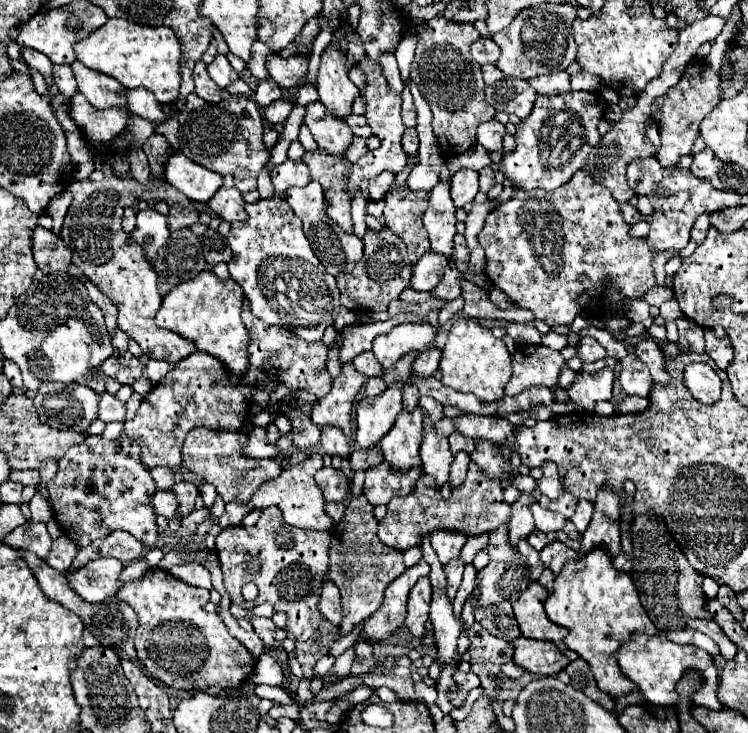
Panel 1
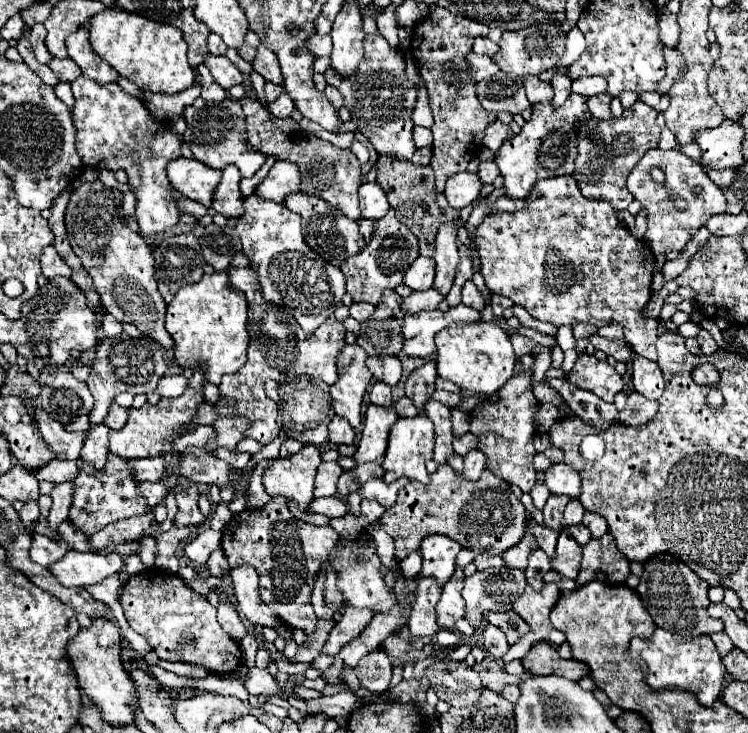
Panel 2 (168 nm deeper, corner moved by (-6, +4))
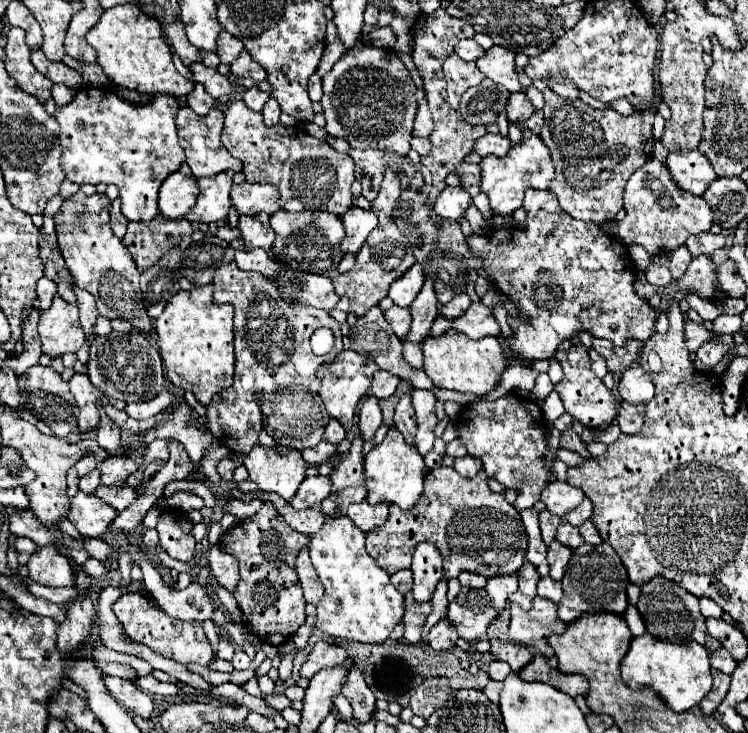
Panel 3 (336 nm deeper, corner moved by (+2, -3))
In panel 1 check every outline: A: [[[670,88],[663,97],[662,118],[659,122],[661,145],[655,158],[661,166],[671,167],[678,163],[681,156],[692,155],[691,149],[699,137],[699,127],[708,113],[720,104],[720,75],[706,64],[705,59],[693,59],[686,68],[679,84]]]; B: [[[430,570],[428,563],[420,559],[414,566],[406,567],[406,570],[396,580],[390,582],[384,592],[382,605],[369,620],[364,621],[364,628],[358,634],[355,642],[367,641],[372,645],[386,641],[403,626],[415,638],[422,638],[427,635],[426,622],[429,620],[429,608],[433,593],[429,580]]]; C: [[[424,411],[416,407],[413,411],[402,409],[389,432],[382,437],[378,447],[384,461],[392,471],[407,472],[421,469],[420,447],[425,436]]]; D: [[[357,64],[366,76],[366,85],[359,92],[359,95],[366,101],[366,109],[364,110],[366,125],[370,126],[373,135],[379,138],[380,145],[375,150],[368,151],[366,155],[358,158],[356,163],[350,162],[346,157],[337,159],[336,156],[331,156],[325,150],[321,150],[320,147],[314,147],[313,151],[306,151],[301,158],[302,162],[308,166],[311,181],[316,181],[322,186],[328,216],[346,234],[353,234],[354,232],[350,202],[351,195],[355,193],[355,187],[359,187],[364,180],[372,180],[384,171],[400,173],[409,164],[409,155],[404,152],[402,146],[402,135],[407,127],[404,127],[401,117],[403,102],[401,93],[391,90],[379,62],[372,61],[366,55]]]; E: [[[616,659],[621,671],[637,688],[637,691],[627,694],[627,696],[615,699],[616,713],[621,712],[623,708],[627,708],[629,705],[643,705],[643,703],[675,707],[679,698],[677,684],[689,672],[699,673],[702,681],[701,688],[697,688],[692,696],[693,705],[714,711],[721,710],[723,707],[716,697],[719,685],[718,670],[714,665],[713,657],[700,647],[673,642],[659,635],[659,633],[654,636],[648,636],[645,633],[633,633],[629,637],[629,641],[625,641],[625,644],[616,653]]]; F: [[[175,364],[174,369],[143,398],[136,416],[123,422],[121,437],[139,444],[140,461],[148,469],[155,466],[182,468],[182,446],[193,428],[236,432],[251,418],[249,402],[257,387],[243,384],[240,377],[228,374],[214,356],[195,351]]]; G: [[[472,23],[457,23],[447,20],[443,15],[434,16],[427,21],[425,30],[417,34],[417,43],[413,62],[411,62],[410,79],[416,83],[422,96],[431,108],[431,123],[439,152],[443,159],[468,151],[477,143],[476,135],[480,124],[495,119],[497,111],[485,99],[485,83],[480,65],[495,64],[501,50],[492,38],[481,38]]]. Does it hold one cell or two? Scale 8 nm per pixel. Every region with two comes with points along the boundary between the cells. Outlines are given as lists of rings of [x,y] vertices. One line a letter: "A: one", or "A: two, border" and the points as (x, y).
A: one
B: two, border (428, 577), (422, 576), (411, 588), (406, 601), (404, 625)
C: one
D: two, border (353, 163), (347, 181), (347, 189), (350, 195)
E: one
F: one
G: two, border (479, 36), (469, 48), (470, 56), (479, 65)

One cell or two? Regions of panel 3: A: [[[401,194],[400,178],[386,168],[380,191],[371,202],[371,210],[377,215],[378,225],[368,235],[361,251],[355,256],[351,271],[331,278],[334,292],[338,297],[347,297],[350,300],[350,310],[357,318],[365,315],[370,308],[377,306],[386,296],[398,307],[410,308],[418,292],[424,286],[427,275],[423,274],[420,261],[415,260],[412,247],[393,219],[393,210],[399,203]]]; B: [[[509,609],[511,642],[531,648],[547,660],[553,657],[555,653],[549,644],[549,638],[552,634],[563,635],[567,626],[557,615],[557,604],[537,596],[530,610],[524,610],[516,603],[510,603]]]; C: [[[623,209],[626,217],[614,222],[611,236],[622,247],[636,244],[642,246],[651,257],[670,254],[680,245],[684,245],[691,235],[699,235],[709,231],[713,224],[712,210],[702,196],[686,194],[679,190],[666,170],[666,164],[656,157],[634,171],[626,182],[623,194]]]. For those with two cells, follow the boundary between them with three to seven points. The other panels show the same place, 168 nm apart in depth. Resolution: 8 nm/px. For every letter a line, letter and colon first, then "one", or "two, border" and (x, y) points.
A: two, border (418, 261), (388, 288), (387, 295)
B: one
C: one

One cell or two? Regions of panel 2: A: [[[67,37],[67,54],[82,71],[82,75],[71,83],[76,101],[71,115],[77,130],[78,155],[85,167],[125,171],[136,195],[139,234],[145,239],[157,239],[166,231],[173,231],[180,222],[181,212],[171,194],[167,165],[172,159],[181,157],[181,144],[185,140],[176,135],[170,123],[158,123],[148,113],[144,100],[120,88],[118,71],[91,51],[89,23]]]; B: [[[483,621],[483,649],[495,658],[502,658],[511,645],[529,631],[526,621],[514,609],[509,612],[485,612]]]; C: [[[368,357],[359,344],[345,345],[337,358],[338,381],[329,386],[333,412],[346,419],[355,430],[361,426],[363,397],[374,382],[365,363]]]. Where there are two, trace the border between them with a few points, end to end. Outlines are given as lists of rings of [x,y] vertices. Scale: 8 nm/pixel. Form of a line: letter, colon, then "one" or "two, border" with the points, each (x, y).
A: two, border (82, 75), (101, 85), (116, 83)
B: two, border (484, 624), (487, 622), (492, 623), (511, 644)
C: one

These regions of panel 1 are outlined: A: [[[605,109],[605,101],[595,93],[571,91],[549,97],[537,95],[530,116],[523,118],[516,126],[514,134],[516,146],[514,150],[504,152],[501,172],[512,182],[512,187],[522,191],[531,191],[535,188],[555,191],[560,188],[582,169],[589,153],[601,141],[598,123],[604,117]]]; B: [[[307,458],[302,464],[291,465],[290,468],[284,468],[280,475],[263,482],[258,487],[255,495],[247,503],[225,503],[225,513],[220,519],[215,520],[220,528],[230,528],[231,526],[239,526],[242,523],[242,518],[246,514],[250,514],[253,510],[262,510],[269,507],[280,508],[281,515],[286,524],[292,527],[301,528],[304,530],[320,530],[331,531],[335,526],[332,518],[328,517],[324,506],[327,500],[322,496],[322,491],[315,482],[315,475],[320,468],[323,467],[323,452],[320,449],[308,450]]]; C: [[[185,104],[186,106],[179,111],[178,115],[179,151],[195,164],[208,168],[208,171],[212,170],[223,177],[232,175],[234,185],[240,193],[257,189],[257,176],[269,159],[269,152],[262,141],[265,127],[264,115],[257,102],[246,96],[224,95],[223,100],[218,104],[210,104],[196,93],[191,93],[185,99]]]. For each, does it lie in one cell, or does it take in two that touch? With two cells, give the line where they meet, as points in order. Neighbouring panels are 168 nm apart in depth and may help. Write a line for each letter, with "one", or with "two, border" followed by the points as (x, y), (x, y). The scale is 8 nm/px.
A: one
B: one
C: one

